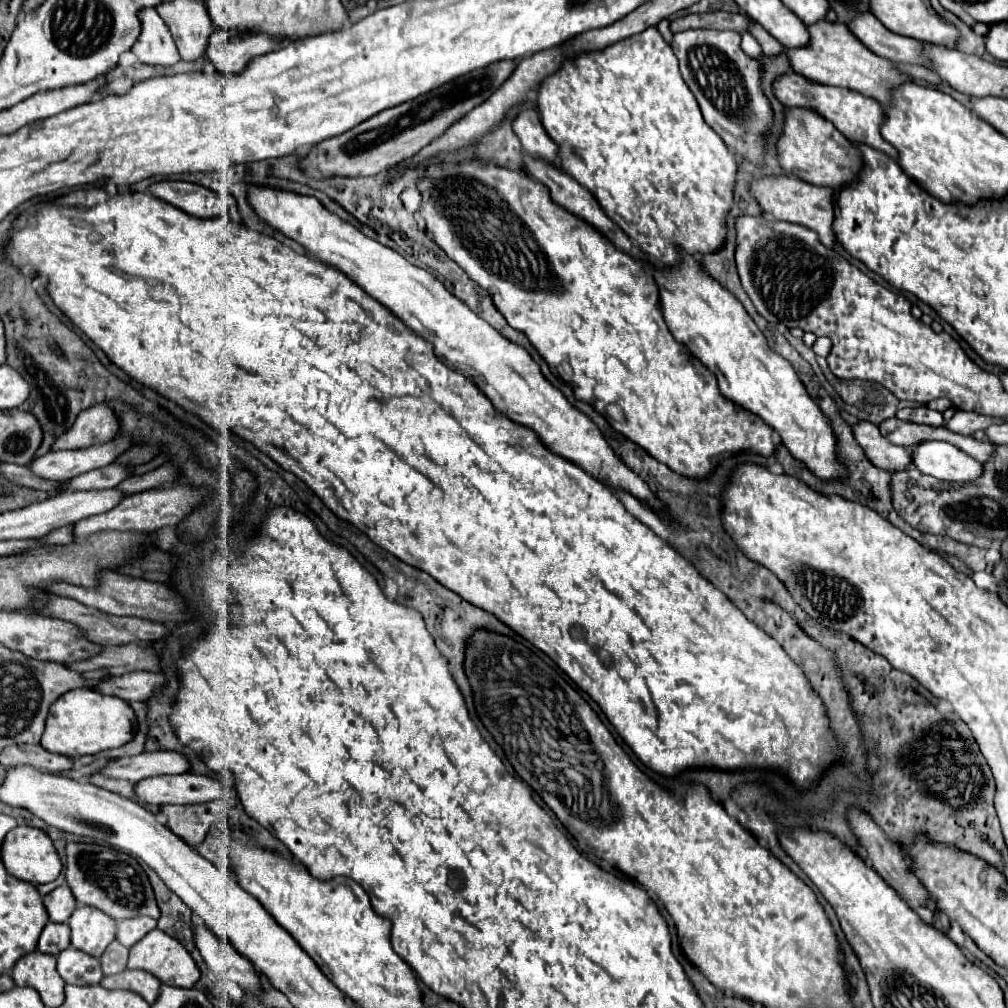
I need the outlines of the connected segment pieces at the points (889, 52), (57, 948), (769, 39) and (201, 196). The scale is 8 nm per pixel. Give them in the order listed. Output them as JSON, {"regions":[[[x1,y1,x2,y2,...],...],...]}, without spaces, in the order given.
{"regions":[[[872,13,854,15,848,23,848,29,876,55,918,65,918,59,914,59,914,55,918,55,918,41,888,31]],[[48,923,40,935,38,951,58,955,70,945,70,927,68,923]],[[750,19,750,33,760,43,762,51,766,51,766,55,776,55,776,53,784,51,784,47,760,23,756,23,754,19]],[[158,181,148,189,154,197,172,203,174,207,196,215,196,217,216,217,226,215,234,199,220,195,208,187,188,181]]]}

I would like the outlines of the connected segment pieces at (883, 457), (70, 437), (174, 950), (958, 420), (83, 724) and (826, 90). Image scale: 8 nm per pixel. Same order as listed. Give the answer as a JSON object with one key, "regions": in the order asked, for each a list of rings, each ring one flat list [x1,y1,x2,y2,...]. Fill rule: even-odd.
{"regions":[[[858,421,852,425,854,439,858,445,864,449,866,457,876,465,886,471,900,471,900,467,910,465,910,449,898,447,882,439,878,427,870,421]],[[94,405,86,411,82,411,74,425,62,433,54,443,52,451,64,451,64,449,86,449,92,445,108,443,118,431,118,421,106,405]],[[160,929,150,931,146,937,142,937,142,941,138,941,130,949,128,969,148,971,148,973,156,975,162,981,162,985,174,985,174,987,192,987,200,979,200,971,198,971,194,959,190,957,190,953,182,947,182,943,178,943,174,937,166,935]],[[958,411,950,421,946,421,944,425,960,435,972,435,978,429,988,429,992,423,1004,423,1006,419,998,419,998,417,988,417,988,415,980,415,974,411]],[[72,689,50,705,40,745,50,753,60,753,70,759,94,755,128,743,134,737,132,725,134,711,126,701,118,701,118,697,108,697,94,689]],[[786,73,778,75,772,83,774,97,778,99,784,107,806,107,828,119,846,139,866,143,874,149,880,149,888,153,892,159,896,159,896,149,882,139,880,135,880,125,884,121,884,111,882,105,870,97,864,97,862,93,846,87,832,87,832,85,820,85,814,81,798,75,798,73]]]}

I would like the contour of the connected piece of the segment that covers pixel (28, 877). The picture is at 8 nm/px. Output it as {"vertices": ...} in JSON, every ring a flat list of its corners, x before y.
{"vertices":[[28,825,14,827,14,831,10,831,6,835,6,839,2,843,2,863,6,865,6,871,10,875,14,875,16,879,22,879,22,881,30,881,34,885,54,881,62,869,60,857,56,853,50,837,42,829,28,827]]}

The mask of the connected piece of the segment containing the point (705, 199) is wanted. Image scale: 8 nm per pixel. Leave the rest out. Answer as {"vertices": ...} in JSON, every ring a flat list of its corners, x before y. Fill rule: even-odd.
{"vertices":[[648,27,646,31,632,35,628,39,622,39,618,43,612,43,610,47,604,47,600,51,582,51,576,53,574,57,566,57,560,67,544,77,544,81,540,83,540,87,536,87,536,95,538,95,538,113,542,119,542,125,546,129,546,133,550,135,550,139,558,145,558,157,560,157,560,167,572,175,580,185,584,185,602,205,602,209,606,211,606,215,618,223,622,227,622,231,626,231,626,235,646,253,650,255,650,259,654,259,660,265,676,265,680,261,676,247,682,247,686,253,710,253,716,251,724,239,726,239,726,229,724,229,724,217,728,213,728,209,732,207,732,189,736,183,736,157,728,151,726,143,720,139,720,135,704,121,698,101,694,99,692,91,688,89,688,85,684,83,680,69,678,69,678,59,672,53,670,45,664,41,664,37,660,35,660,31,656,27]]}

